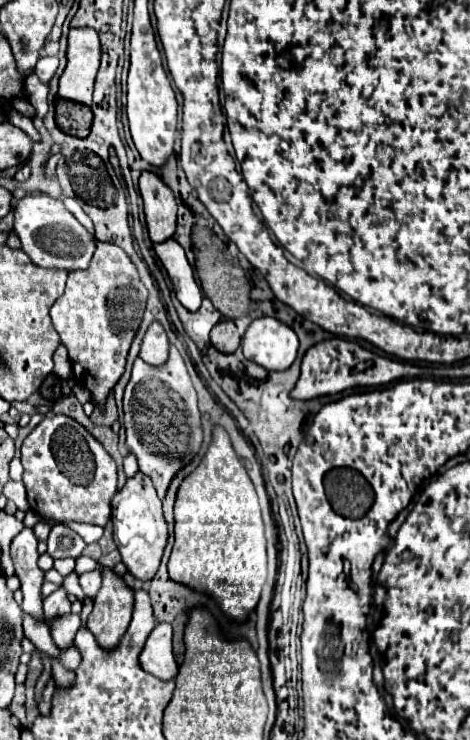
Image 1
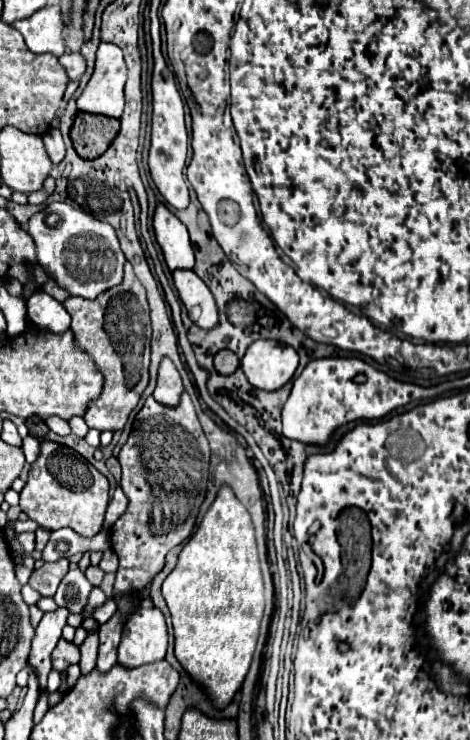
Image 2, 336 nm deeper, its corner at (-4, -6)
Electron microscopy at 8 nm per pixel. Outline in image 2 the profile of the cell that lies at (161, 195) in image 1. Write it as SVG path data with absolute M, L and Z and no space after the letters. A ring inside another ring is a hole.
M158 203L154 211L154 233L156 241L164 253L164 261L174 269L192 269L194 267L194 249L188 237L188 229L182 221L168 211L166 205Z

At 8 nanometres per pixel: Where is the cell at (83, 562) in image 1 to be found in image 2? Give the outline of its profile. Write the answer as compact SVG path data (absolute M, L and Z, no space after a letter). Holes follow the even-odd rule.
M72 569L64 575L54 601L58 603L58 607L66 607L72 613L80 613L88 601L88 593L90 593L92 585L86 579L86 575L80 569Z

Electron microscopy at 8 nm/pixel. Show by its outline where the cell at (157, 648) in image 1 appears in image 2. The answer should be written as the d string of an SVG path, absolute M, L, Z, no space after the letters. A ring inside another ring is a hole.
M144 605L124 625L118 647L118 663L124 667L142 667L166 657L168 631L160 609Z

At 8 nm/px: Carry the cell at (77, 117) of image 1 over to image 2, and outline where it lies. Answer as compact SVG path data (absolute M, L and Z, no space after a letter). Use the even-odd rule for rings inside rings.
M80 111L72 125L70 139L80 157L96 159L98 155L102 155L108 149L108 145L116 137L118 129L120 129L118 119Z

